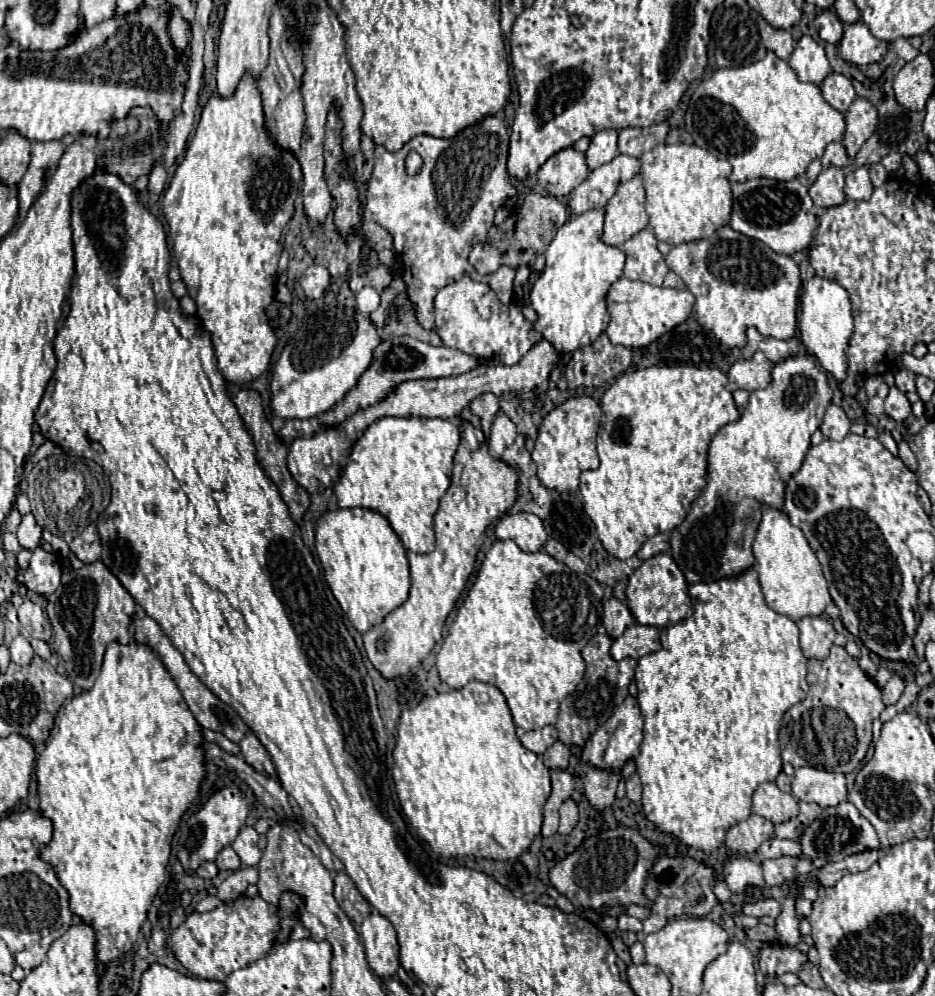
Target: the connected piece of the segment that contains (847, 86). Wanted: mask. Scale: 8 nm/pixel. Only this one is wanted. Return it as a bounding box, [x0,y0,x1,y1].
[820,73,856,113]

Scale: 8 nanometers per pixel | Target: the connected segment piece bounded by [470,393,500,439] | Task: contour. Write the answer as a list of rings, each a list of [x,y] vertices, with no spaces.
[[[484,393],[484,395],[476,397],[470,403],[470,411],[478,417],[478,421],[480,421],[478,427],[482,429],[482,433],[486,435],[486,439],[490,435],[490,427],[492,427],[492,421],[494,421],[498,409],[500,409],[498,407],[498,397],[494,393]]]

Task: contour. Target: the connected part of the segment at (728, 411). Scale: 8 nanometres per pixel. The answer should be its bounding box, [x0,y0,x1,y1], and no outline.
[580,367,738,559]

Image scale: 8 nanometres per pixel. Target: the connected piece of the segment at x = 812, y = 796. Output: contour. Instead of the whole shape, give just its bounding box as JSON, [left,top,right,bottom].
[792,767,846,807]

